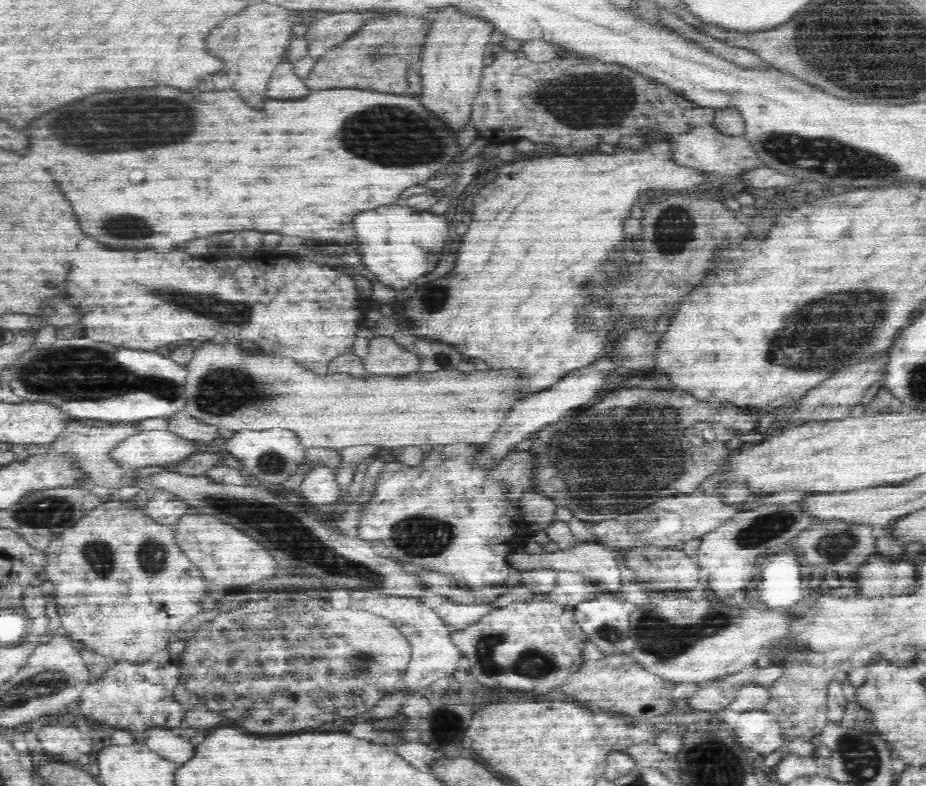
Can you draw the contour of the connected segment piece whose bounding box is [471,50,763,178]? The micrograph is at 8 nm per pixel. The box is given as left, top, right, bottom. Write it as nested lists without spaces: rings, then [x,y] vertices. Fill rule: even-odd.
[[[500,51],[494,56],[494,61],[490,65],[483,65],[482,78],[479,82],[479,89],[474,104],[473,111],[471,114],[471,122],[476,128],[476,132],[479,137],[487,138],[492,143],[506,143],[514,142],[521,139],[530,140],[534,144],[552,144],[552,146],[558,146],[558,148],[582,148],[582,150],[593,151],[598,150],[599,144],[614,144],[616,148],[640,151],[640,152],[651,152],[654,146],[657,144],[664,144],[665,148],[668,149],[668,154],[671,158],[671,162],[677,167],[688,167],[690,170],[697,171],[711,171],[714,174],[719,175],[723,178],[728,178],[729,175],[739,171],[742,167],[750,167],[752,165],[762,166],[763,164],[756,160],[754,154],[751,152],[749,145],[745,142],[742,136],[740,137],[726,137],[721,136],[720,133],[716,132],[716,129],[712,126],[712,118],[714,118],[714,111],[710,109],[700,109],[694,107],[694,105],[688,104],[688,101],[684,101],[684,98],[676,96],[676,93],[672,93],[670,90],[664,90],[662,86],[656,86],[656,82],[648,82],[648,78],[640,78],[640,74],[636,72],[630,72],[620,65],[607,65],[602,62],[593,61],[592,59],[564,55],[559,55],[552,60],[544,62],[530,62],[524,55],[520,54],[520,51]]]

